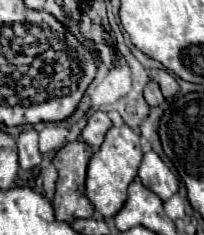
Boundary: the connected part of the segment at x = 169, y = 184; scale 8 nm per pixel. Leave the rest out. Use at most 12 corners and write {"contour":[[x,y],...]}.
{"contour":[[144,153],[138,177],[162,201],[178,193],[178,179],[154,153]]}

